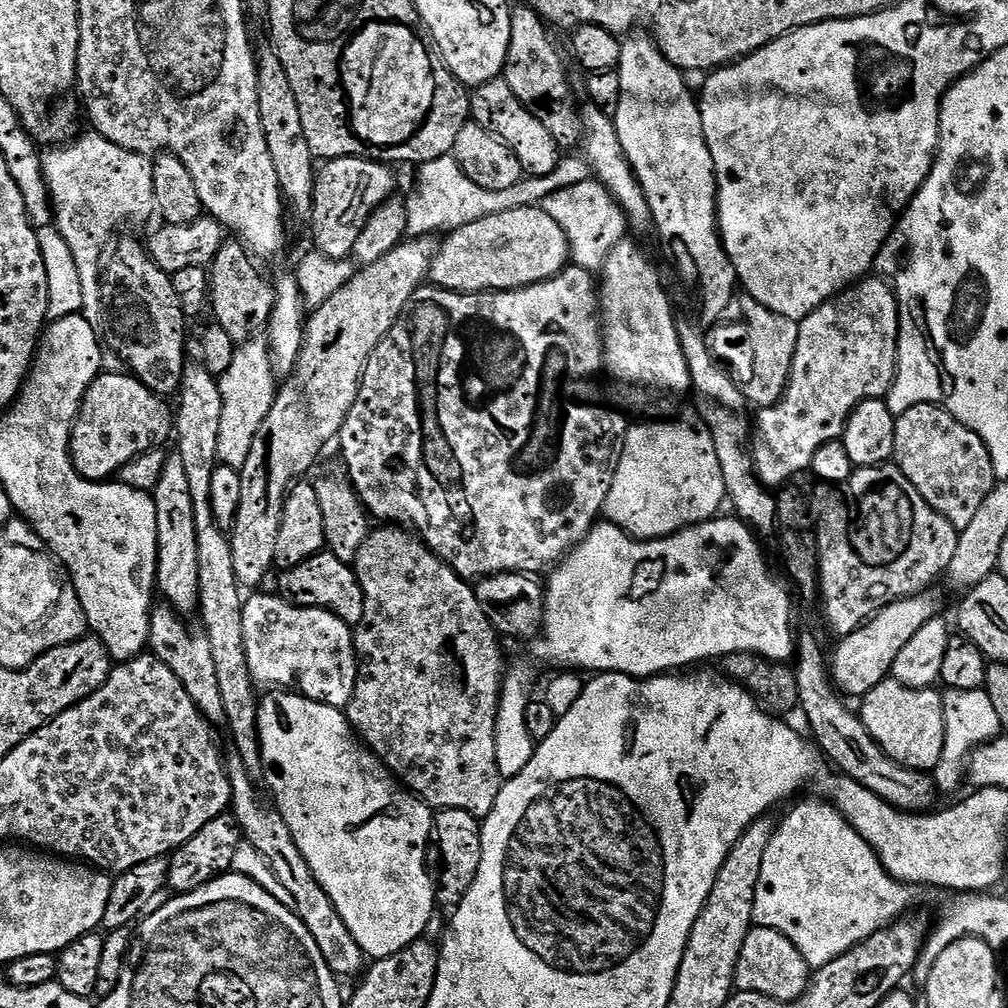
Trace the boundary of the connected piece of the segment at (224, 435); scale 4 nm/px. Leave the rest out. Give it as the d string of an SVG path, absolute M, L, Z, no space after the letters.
M253 338L239 345L226 374L219 377L223 410L218 436L218 462L227 468L239 470L245 465L254 437L276 400L278 380L272 369L271 351L265 341L259 340Z

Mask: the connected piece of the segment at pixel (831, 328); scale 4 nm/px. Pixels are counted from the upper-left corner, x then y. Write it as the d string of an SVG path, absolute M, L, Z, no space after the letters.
M861 278L857 280L855 284L845 288L843 292L836 293L832 299L815 308L806 319L799 321L797 350L794 352L792 373L789 374L788 387L784 396L771 406L761 407L756 412L757 416L756 413L754 416L754 431L750 436L752 464L756 467L756 477L765 488L769 490L783 489L795 476L800 476L803 472L807 473L812 467L814 454L818 454L820 447L826 442L843 437L844 428L852 416L852 411L862 402L887 397L893 382L896 381L896 359L900 356L900 304L896 300L896 293L889 281L883 278L872 279Z

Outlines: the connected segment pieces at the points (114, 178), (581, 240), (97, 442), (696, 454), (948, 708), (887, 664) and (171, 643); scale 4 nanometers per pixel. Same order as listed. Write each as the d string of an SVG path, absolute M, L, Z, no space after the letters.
M95 130L89 131L89 136L82 136L67 146L49 147L42 157L54 225L70 246L78 266L79 281L82 282L82 314L91 324L99 325L104 251L107 248L109 251L119 228L127 224L144 224L154 216L154 170L149 157L114 146L114 142L102 138Z
M595 178L550 194L542 206L546 214L550 214L550 218L554 218L554 222L558 222L558 226L566 234L570 260L575 267L589 270L603 269L608 255L625 239L624 212L616 204L615 198L609 195Z
M123 371L107 372L97 376L96 381L86 390L80 413L77 414L72 427L68 447L76 472L88 480L97 482L111 481L122 470L122 466L126 466L126 462L137 460L151 448L167 445L167 440L169 443L174 432L174 412L165 397L154 395L143 382L131 374L125 374Z
M668 424L661 432L654 433L649 440L632 444L625 452L623 449L619 453L614 482L610 486L610 494L603 510L606 520L608 516L609 525L615 526L620 532L637 541L659 542L693 526L711 521L719 513L716 511L719 510L720 503L725 503L726 497L718 462L714 458L714 450L707 432L693 424Z
M947 689L944 697L944 749L940 765L934 769L934 781L941 793L952 792L966 776L966 761L982 744L989 743L1001 735L998 713L990 703L987 691Z
M932 594L909 596L906 600L897 600L895 604L886 604L871 620L839 641L836 653L831 653L830 656L830 675L835 687L845 697L863 698L883 680L889 679L895 659L902 648L926 623L941 615L939 602L928 595Z
M156 606L152 609L152 621L148 627L148 648L151 655L158 657L182 682L184 693L198 706L198 710L213 726L223 725L224 707L222 690L218 690L218 674L214 674L214 653L210 650L208 635L203 630L196 632L188 628L189 621L175 613L167 606Z

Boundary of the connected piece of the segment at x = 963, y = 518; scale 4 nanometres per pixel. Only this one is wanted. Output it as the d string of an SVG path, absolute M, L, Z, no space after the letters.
M915 404L896 417L892 460L925 502L958 530L970 525L998 483L990 450L982 438L937 404Z

